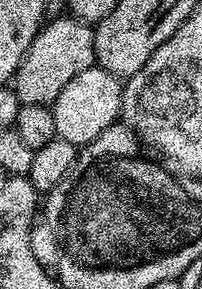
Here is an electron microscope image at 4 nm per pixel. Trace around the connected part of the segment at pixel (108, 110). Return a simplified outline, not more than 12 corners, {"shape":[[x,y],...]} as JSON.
{"shape":[[82,70],[51,104],[59,139],[97,143],[121,119],[122,80]]}

